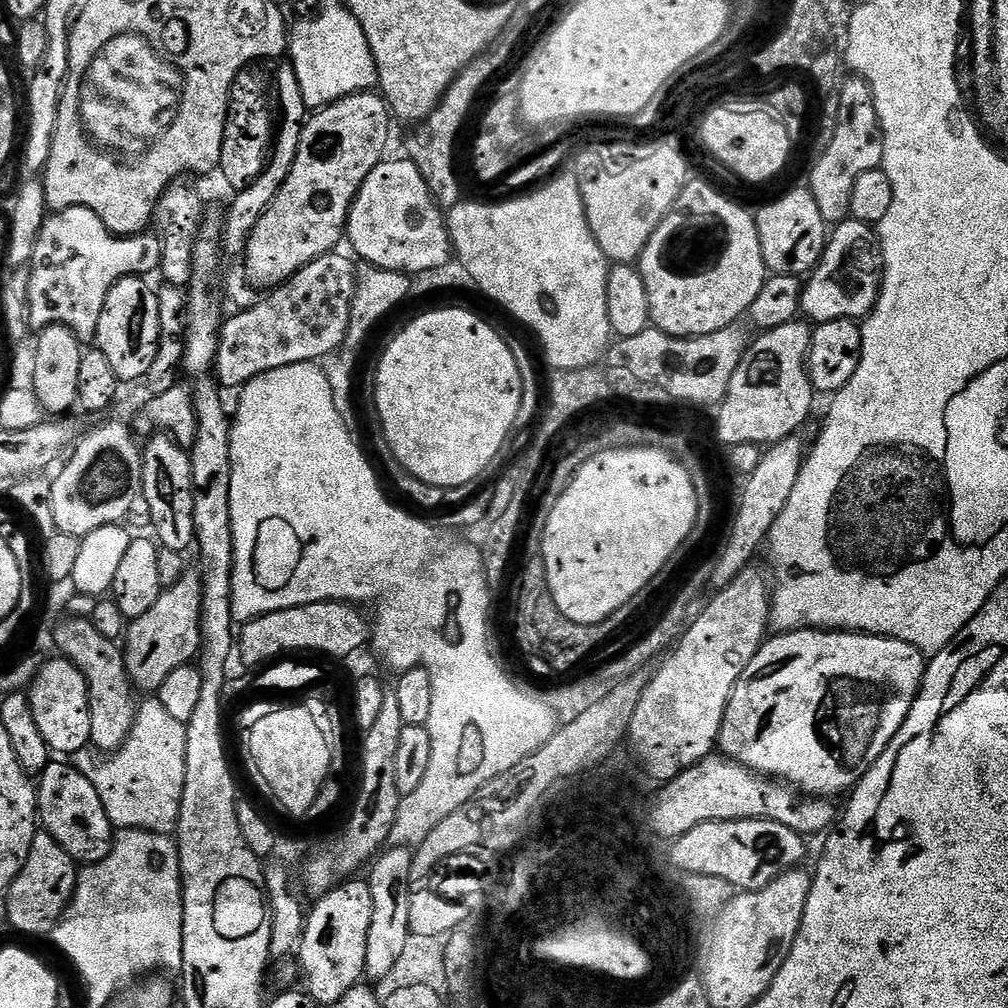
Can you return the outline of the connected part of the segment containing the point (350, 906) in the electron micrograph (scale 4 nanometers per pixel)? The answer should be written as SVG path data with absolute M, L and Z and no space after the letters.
M348 878L337 883L335 888L323 893L317 900L320 901L310 908L306 916L298 945L298 963L302 973L302 984L308 995L316 1001L317 1005L333 1006L348 990L365 979L366 938L370 938L370 918L374 918L374 898L370 894L367 879Z

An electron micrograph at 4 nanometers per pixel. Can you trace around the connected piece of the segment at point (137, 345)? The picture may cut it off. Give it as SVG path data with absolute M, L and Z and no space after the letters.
M128 276L120 280L110 290L106 298L106 306L102 306L102 318L98 318L98 330L94 341L95 347L99 348L102 354L114 370L114 374L121 382L128 380L143 381L147 377L150 366L154 363L154 354L158 354L158 298L157 289L148 285L147 279L138 276Z

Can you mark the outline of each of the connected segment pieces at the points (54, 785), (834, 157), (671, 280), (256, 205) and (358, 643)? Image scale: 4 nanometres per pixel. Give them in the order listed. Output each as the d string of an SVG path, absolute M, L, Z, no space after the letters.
M50 762L38 777L36 807L43 831L48 832L70 858L87 866L102 862L112 852L114 829L94 790L94 782L83 776L71 763Z
M859 78L853 80L845 79L839 85L841 94L841 109L838 110L837 125L834 131L834 138L831 139L830 146L821 156L815 157L816 165L812 168L812 173L808 176L806 187L811 192L814 202L818 202L818 210L822 214L825 224L835 226L850 216L850 194L854 194L854 182L866 174L866 170L874 170L880 167L882 162L882 146L884 145L884 135L878 122L878 114L872 105L872 91L866 81Z
M696 178L689 179L684 185L674 206L664 215L664 220L654 230L650 242L646 242L638 267L646 286L651 327L683 340L689 336L711 337L715 329L729 327L730 322L735 321L732 319L736 312L743 313L746 306L752 303L752 297L758 294L766 276L753 213L727 200L706 181Z
M290 60L279 61L276 76L274 72L274 91L278 101L278 112L282 119L278 124L275 141L272 145L271 153L268 157L268 165L258 174L256 181L249 188L239 189L232 200L232 205L228 208L228 213L222 219L222 248L236 258L243 257L250 234L254 226L258 226L258 218L274 202L274 194L282 190L282 182L290 178L290 170L294 170L294 158L298 158L298 142L302 142L302 130L304 121L310 115L310 109L302 98L302 86L298 86L298 76L294 71L294 66Z
M320 601L256 616L243 625L244 633L241 636L239 633L239 655L241 652L246 663L258 667L290 653L321 654L331 659L346 658L364 644L366 646L371 639L369 619L367 622L361 612L361 609L347 601Z

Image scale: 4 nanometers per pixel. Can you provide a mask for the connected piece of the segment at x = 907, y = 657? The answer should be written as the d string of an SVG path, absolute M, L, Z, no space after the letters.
M798 628L794 632L782 632L765 639L754 658L744 669L734 686L724 711L724 721L720 727L718 748L729 760L737 760L751 772L759 772L762 776L773 777L797 790L809 798L833 798L839 792L847 793L874 766L874 762L890 746L890 742L898 734L910 706L916 700L920 683L924 677L926 657L910 642L895 640L889 636L870 636L866 632L845 632L843 630L825 630L823 628Z

